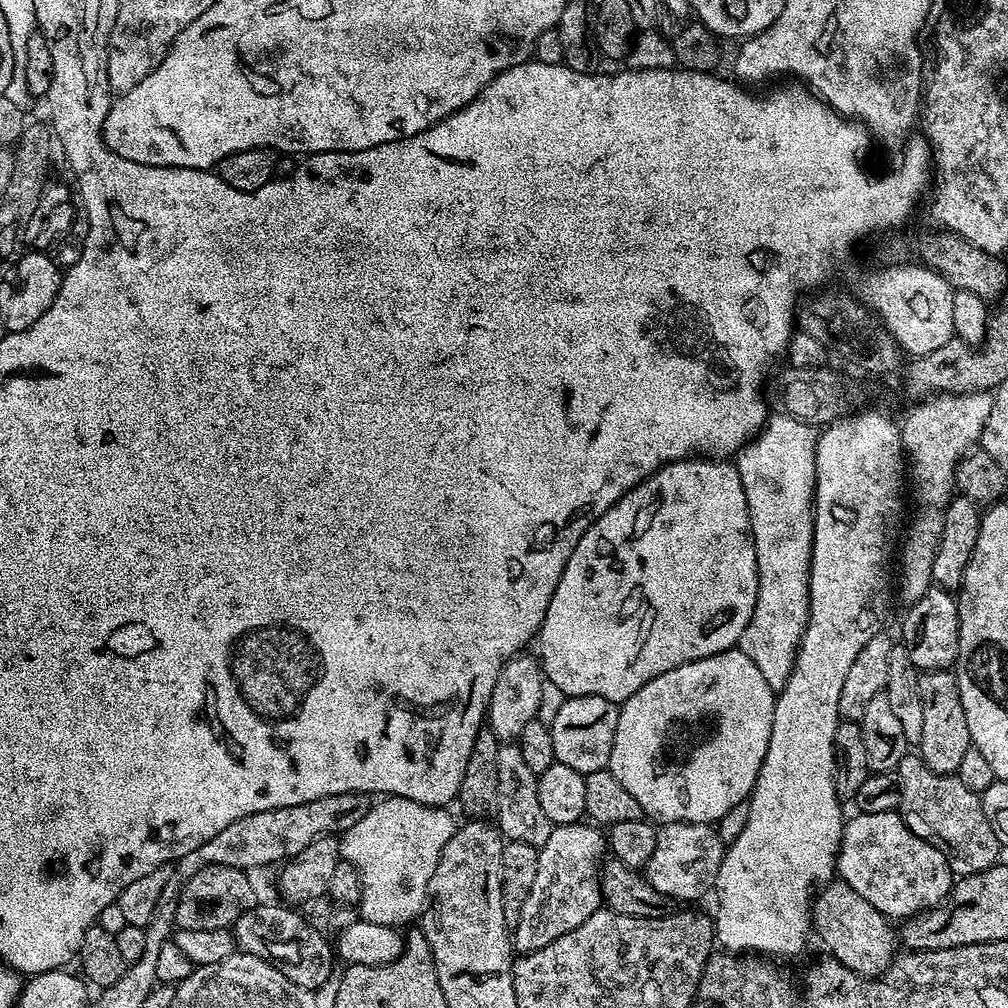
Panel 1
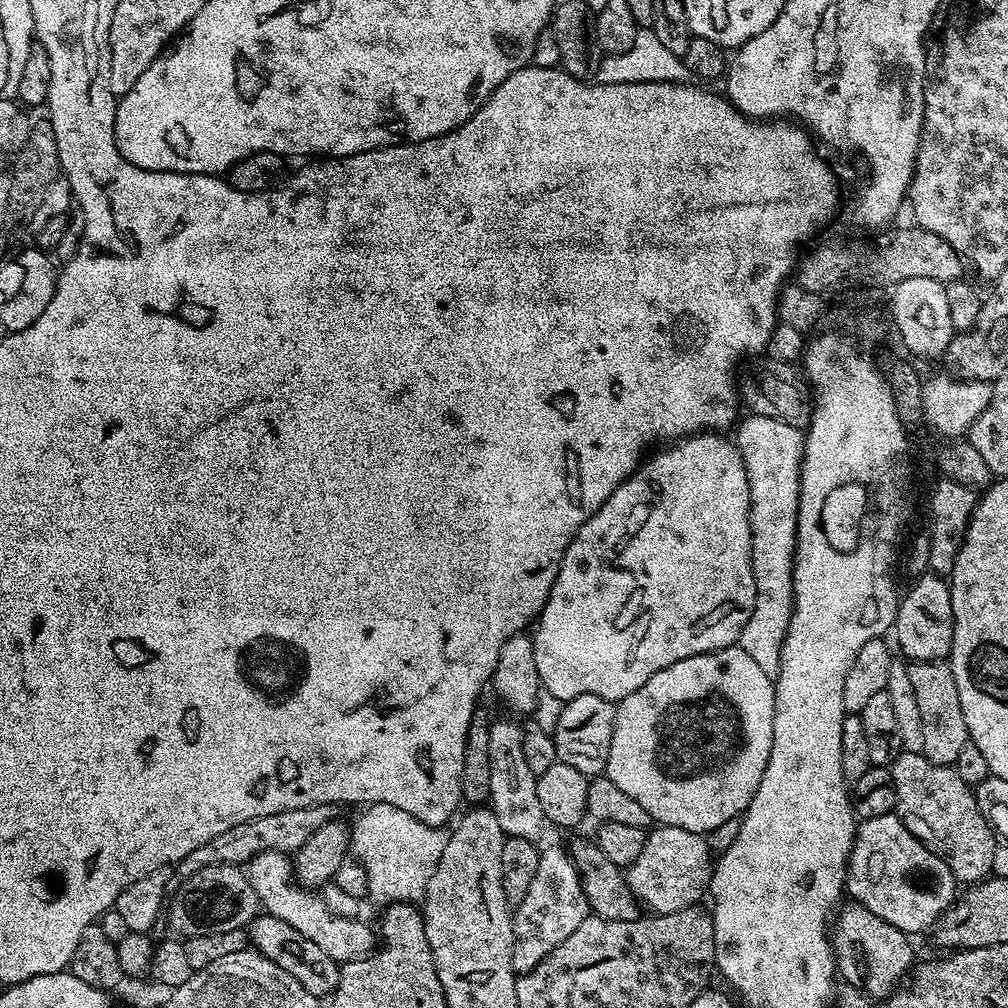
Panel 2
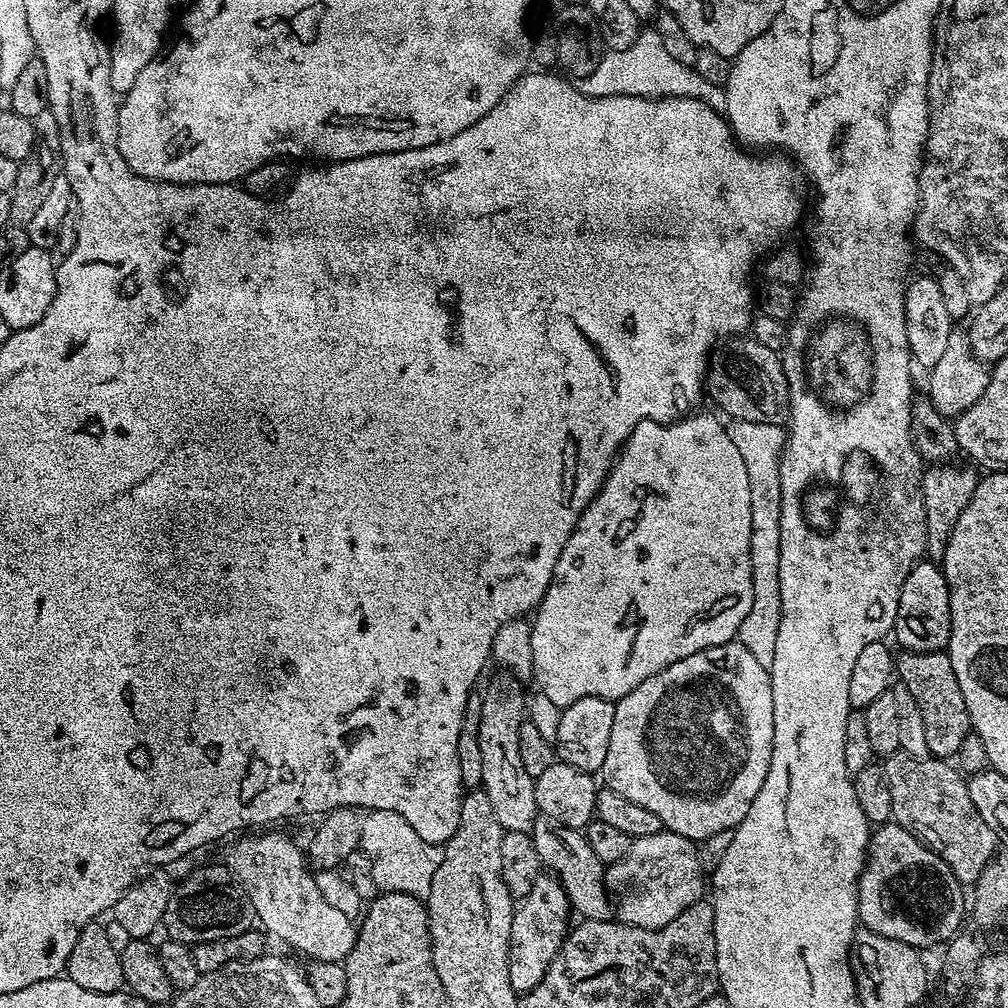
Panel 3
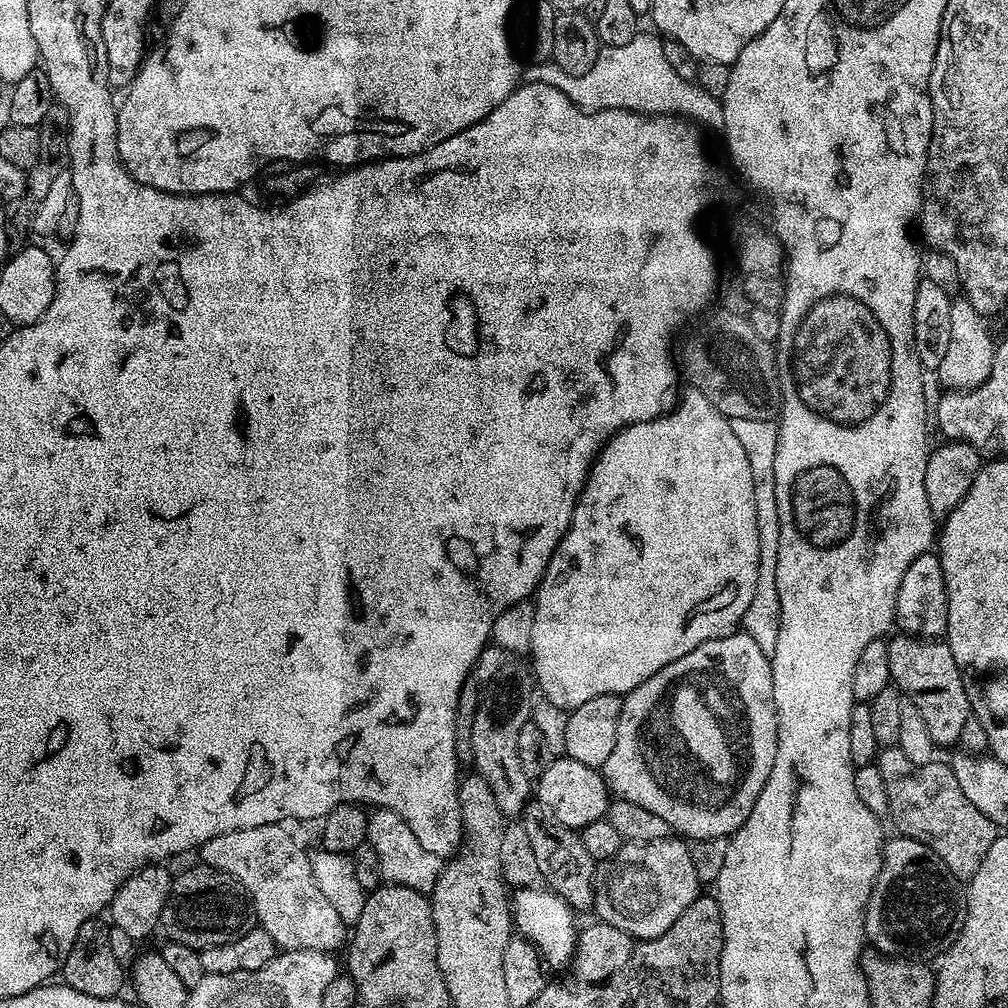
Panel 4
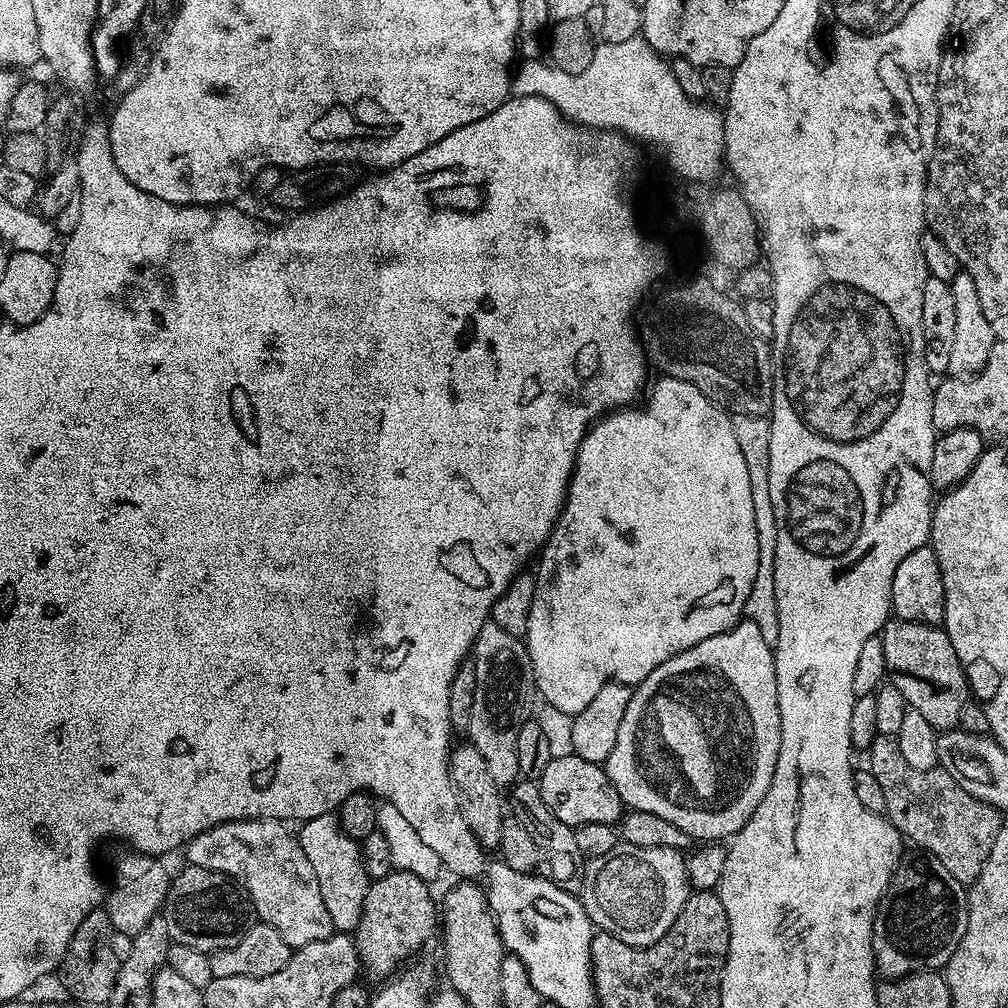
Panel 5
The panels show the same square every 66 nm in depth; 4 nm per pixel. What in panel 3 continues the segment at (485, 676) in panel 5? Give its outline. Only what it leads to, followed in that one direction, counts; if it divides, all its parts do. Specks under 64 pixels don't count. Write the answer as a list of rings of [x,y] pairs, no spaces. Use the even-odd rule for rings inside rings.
[[[500,670],[488,684],[488,689],[483,689],[482,720],[479,723],[478,738],[482,742],[482,790],[490,798],[494,805],[494,814],[498,822],[503,826],[505,832],[531,833],[534,822],[538,815],[536,807],[536,782],[530,775],[526,774],[522,766],[522,757],[518,751],[518,734],[520,727],[526,719],[526,695],[525,685],[513,676],[511,672]]]

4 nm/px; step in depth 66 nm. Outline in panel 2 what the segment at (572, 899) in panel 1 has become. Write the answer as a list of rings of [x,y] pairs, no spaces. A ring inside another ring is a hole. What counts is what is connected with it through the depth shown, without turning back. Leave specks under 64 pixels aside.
[[[544,848],[540,854],[538,870],[530,881],[526,898],[515,905],[512,917],[512,969],[517,974],[534,970],[550,950],[562,946],[578,926],[590,915],[586,894],[576,873],[576,863],[571,855],[560,848]]]

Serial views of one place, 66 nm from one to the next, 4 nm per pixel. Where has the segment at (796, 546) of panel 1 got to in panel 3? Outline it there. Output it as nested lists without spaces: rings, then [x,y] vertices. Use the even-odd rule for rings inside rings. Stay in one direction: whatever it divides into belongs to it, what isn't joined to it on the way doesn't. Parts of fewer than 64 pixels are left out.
[[[767,424],[765,428],[732,428],[736,431],[736,441],[734,446],[738,450],[738,454],[742,454],[742,463],[746,466],[746,470],[750,474],[750,578],[754,582],[754,602],[750,602],[750,614],[746,614],[746,618],[742,621],[740,627],[740,635],[738,642],[742,646],[746,646],[746,650],[750,650],[750,654],[754,654],[754,658],[758,658],[758,662],[762,662],[762,666],[771,669],[774,662],[774,641],[778,638],[778,622],[782,618],[782,590],[778,582],[778,558],[780,557],[780,507],[782,506],[782,490],[780,489],[780,455],[784,452],[786,443],[786,432],[779,424]]]

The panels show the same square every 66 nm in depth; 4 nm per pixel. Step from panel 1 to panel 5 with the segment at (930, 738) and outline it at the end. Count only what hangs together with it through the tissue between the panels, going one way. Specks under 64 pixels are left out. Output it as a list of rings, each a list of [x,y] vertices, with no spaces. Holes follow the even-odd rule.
[[[892,618],[884,625],[879,638],[886,653],[887,679],[902,690],[902,698],[918,714],[923,714],[930,726],[938,730],[955,729],[960,723],[962,706],[969,703],[970,689],[962,662],[954,654],[954,642],[950,642],[943,627]]]

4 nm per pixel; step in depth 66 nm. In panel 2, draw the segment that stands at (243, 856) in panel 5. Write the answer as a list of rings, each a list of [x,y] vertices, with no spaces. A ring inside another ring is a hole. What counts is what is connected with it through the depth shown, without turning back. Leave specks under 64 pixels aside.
[[[260,852],[246,865],[248,881],[260,899],[260,907],[265,913],[274,918],[282,918],[286,926],[294,926],[298,934],[310,938],[330,954],[330,958],[337,962],[346,960],[360,960],[373,951],[378,936],[368,924],[363,924],[360,918],[342,918],[330,914],[324,899],[315,891],[300,887],[292,874],[292,861],[283,852]]]

